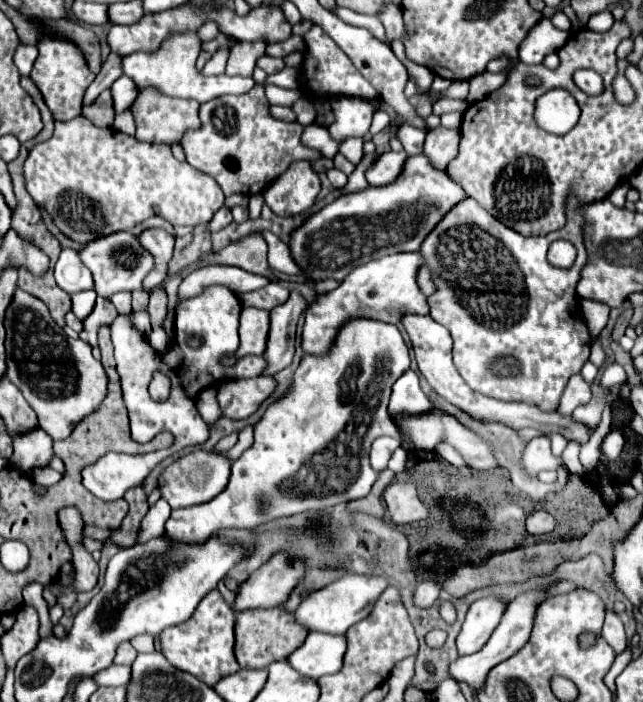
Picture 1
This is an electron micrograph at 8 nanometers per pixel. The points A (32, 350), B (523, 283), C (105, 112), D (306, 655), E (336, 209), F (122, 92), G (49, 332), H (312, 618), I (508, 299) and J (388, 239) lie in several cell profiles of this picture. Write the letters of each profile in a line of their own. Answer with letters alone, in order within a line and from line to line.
A G
B I
C
D
E J
F
H

